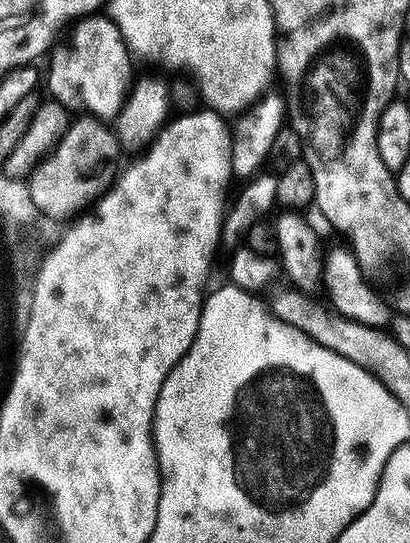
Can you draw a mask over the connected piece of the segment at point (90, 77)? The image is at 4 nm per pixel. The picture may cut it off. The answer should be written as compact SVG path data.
M84 16L78 19L70 30L67 46L59 44L54 47L50 55L51 67L48 68L47 74L45 70L45 84L47 82L51 88L50 97L66 106L68 111L86 112L98 120L113 120L121 112L133 85L133 55L110 17Z

